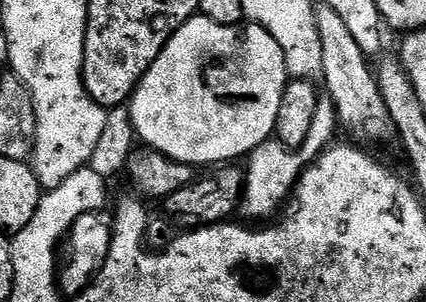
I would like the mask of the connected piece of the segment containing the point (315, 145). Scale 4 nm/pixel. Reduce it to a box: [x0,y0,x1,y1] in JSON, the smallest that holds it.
[241,100,337,219]

